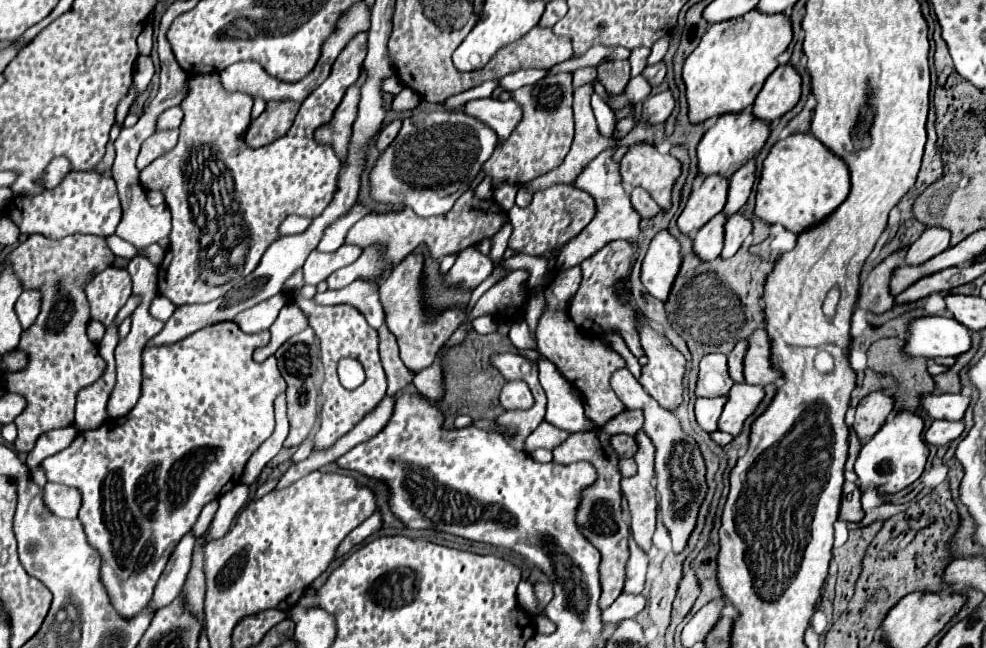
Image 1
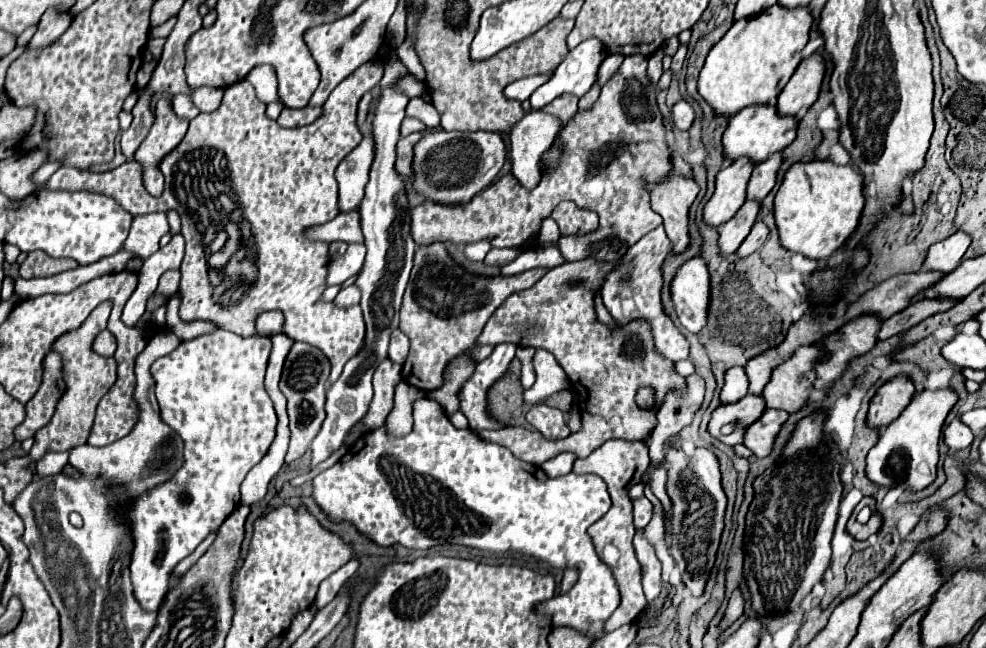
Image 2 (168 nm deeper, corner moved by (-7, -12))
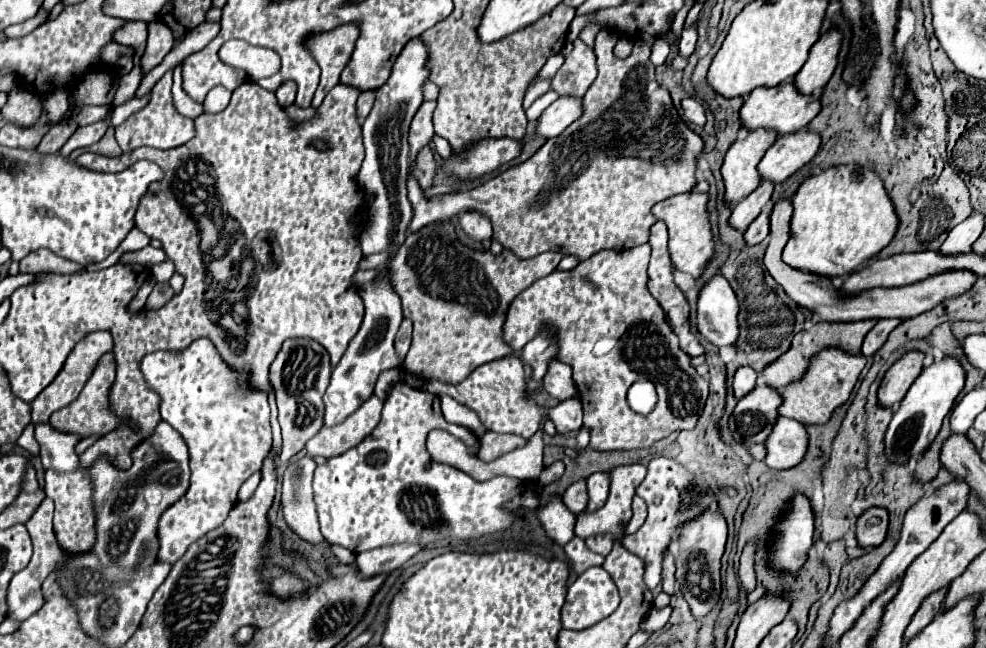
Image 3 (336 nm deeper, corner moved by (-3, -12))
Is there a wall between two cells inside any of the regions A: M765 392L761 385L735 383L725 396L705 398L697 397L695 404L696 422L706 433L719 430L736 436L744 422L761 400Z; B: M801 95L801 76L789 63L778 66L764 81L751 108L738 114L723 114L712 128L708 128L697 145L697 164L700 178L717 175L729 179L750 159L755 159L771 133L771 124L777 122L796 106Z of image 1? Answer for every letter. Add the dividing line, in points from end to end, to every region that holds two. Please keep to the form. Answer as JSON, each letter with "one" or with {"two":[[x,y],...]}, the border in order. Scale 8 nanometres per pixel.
{"A":{"two":[[726,396],[716,420],[717,428]]},"B":{"two":[[750,108],[750,113],[755,119],[766,121],[770,124]]}}

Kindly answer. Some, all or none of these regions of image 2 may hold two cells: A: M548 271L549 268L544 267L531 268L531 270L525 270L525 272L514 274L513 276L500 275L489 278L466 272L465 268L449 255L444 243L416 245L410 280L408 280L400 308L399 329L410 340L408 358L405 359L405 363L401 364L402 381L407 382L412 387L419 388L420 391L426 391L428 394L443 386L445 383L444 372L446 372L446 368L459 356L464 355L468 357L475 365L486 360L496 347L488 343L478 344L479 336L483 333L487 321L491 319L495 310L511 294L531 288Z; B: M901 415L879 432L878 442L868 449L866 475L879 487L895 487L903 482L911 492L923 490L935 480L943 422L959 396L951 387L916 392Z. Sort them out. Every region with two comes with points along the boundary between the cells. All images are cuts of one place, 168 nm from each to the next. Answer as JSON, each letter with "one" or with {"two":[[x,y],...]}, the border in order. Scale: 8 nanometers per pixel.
{"A":"one","B":"one"}

